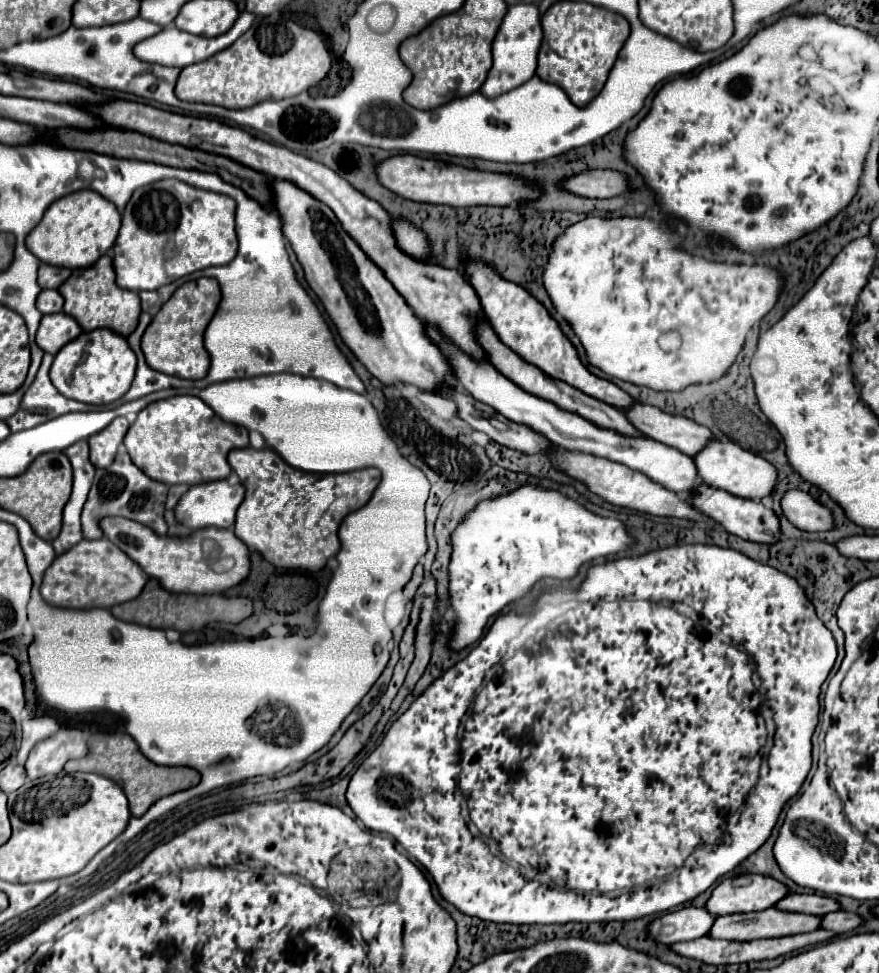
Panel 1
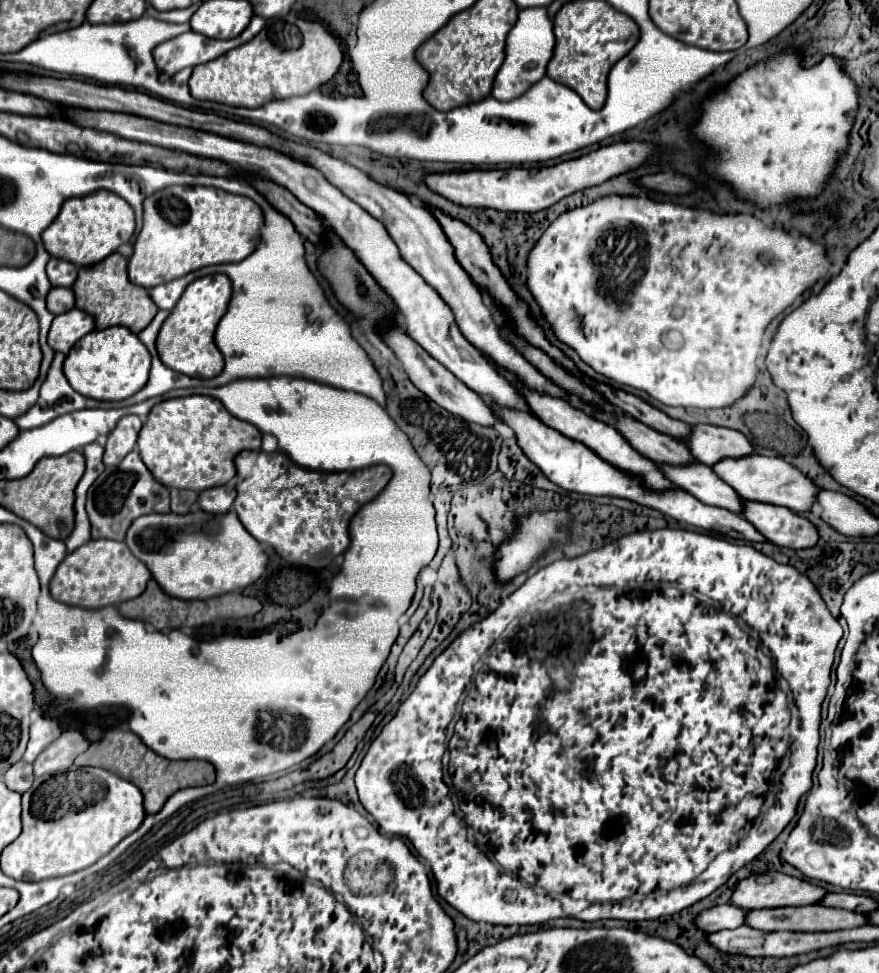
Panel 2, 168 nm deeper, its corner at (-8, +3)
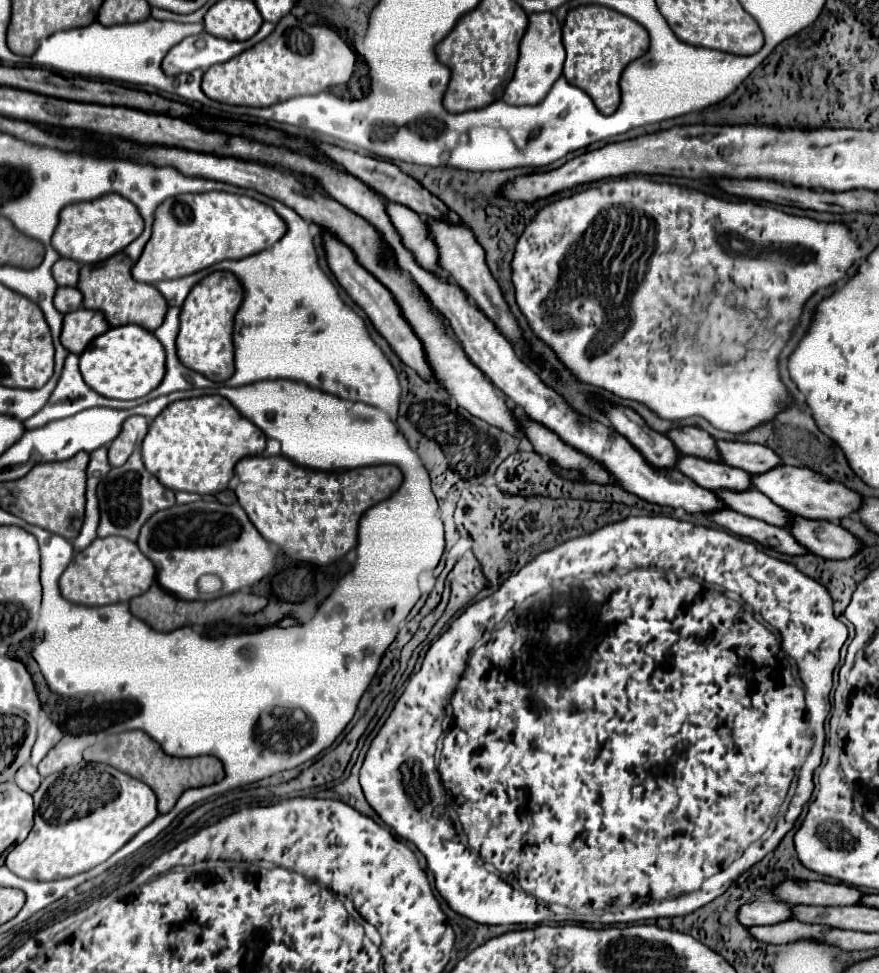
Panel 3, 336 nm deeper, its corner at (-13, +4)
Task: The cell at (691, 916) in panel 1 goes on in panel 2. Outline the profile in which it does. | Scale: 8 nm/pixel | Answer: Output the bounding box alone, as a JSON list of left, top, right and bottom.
[697,905,747,933]

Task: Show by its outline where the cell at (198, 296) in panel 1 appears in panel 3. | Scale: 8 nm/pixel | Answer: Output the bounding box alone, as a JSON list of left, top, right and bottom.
[176,272,242,382]

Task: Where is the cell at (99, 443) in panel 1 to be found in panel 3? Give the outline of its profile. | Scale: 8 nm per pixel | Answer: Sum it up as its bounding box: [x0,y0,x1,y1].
[108,416,148,466]

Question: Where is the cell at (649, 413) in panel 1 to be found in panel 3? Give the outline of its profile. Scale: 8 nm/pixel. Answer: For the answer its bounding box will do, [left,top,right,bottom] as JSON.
[716,440,780,474]

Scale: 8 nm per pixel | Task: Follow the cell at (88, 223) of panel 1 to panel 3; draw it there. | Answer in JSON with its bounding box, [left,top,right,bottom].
[52,194,144,264]

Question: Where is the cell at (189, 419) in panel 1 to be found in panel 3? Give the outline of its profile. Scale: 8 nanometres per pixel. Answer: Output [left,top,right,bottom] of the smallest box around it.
[142,396,266,494]

